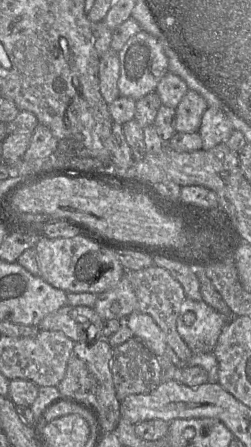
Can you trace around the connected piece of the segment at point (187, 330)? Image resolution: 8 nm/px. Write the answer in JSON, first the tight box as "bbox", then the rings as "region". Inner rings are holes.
{"bbox":[177,298,229,354],"region":[[[185,298],[177,318],[177,332],[193,354],[212,352],[229,316],[217,312],[203,300]],[[193,312],[196,320],[191,326],[184,324],[183,316]]]}

